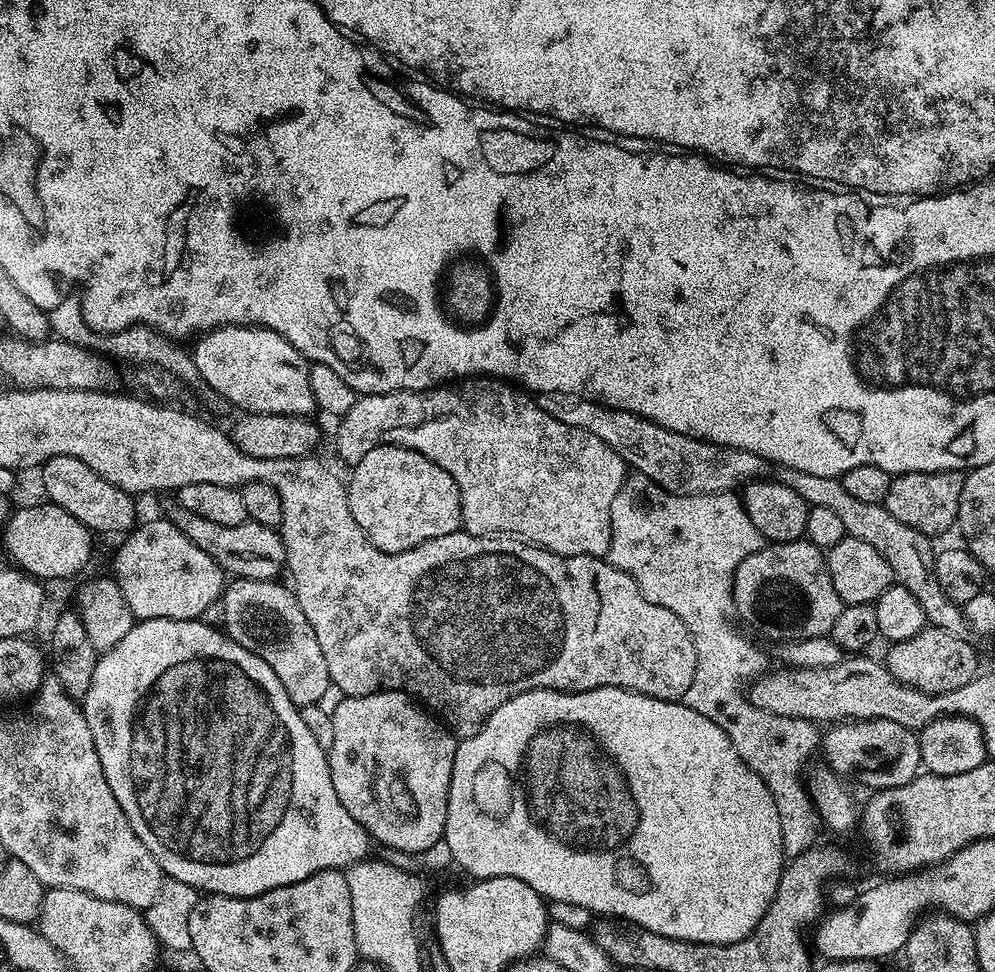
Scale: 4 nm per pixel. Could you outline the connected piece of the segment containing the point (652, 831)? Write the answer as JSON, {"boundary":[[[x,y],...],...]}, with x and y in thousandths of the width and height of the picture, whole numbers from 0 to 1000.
{"boundary":[[[538,708],[532,712],[515,716],[508,724],[501,726],[501,730],[496,730],[496,735],[492,735],[492,739],[484,747],[484,751],[480,751],[480,755],[465,758],[459,764],[456,776],[456,792],[452,796],[450,836],[448,837],[445,864],[452,868],[452,879],[455,886],[459,890],[462,888],[474,900],[471,902],[484,905],[491,905],[497,901],[521,903],[525,907],[529,907],[529,912],[533,912],[542,922],[547,923],[548,927],[577,928],[577,932],[589,932],[589,936],[593,936],[603,944],[626,944],[632,951],[640,951],[649,957],[657,957],[657,961],[669,961],[669,965],[685,965],[707,971],[733,971],[734,969],[742,969],[755,961],[762,953],[762,949],[766,949],[770,936],[780,923],[784,900],[790,888],[788,871],[786,870],[786,846],[782,837],[782,829],[778,825],[778,817],[774,817],[770,805],[766,805],[766,800],[762,796],[758,796],[758,792],[754,792],[754,788],[750,788],[750,784],[746,784],[742,772],[738,772],[738,763],[734,763],[732,756],[718,743],[714,743],[714,739],[693,730],[685,722],[653,718],[640,712],[633,712],[629,708],[598,708],[588,712],[559,712],[556,708]]]}

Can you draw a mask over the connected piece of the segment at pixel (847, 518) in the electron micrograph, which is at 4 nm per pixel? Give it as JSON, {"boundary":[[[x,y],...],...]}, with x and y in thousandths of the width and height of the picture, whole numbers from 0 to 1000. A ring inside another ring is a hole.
{"boundary":[[[789,481],[786,486],[786,497],[794,500],[794,504],[798,504],[798,508],[806,511],[812,520],[832,522],[836,528],[842,529],[842,533],[846,533],[851,550],[878,562],[878,566],[882,566],[882,570],[886,570],[886,574],[894,578],[899,600],[915,607],[915,611],[923,615],[923,621],[929,629],[929,637],[936,645],[951,648],[951,652],[959,652],[959,656],[971,659],[978,657],[979,649],[969,635],[968,624],[953,614],[944,598],[941,590],[942,565],[937,564],[938,557],[934,551],[919,545],[919,541],[911,541],[911,537],[903,537],[903,533],[898,533],[898,529],[894,529],[894,525],[890,525],[887,519],[865,516],[856,511],[841,491],[806,488],[806,484]]]}

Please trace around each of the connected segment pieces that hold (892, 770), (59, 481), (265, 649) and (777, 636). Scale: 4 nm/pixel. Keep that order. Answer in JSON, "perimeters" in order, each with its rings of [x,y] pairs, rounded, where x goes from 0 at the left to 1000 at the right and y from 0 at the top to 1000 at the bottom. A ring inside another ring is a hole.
{"perimeters":[[[[858,741],[844,743],[826,757],[826,775],[831,789],[846,800],[857,798],[872,813],[911,809],[918,800],[926,797],[925,758],[918,750],[903,747],[893,741]]],[[[55,469],[44,476],[38,489],[40,489],[40,498],[48,509],[45,511],[51,517],[57,519],[59,523],[64,523],[70,529],[74,529],[74,533],[78,533],[78,537],[85,539],[93,548],[128,549],[138,542],[137,519],[133,515],[136,513],[119,500],[107,496],[107,492],[94,488],[94,484],[86,479],[86,475],[69,469]]],[[[234,596],[223,610],[223,622],[225,621],[223,646],[232,658],[239,660],[247,669],[259,673],[259,677],[263,677],[263,681],[267,681],[267,685],[271,685],[271,689],[279,693],[279,702],[283,702],[287,714],[291,714],[291,718],[298,726],[321,724],[324,714],[328,714],[332,703],[328,677],[324,677],[324,665],[320,663],[320,656],[312,640],[308,640],[304,623],[299,623],[296,612],[288,604],[286,605],[277,597]]],[[[810,553],[789,560],[769,559],[766,566],[754,570],[738,591],[736,600],[736,624],[739,633],[744,633],[760,650],[765,650],[772,658],[809,658],[831,654],[836,649],[842,632],[846,632],[849,620],[844,616],[838,599],[834,599],[834,586],[829,569]]]]}

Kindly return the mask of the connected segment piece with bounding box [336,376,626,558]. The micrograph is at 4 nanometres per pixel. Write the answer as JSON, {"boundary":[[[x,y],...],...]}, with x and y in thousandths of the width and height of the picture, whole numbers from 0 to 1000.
{"boundary":[[[480,387],[470,389],[461,397],[439,397],[425,403],[385,403],[382,407],[363,406],[352,418],[352,422],[346,428],[341,429],[342,441],[338,444],[338,453],[342,456],[342,469],[350,476],[350,479],[357,479],[372,467],[381,457],[401,457],[403,461],[414,461],[423,465],[432,475],[444,479],[462,505],[462,534],[465,546],[474,551],[493,551],[495,549],[510,549],[515,553],[526,553],[541,564],[547,564],[550,568],[556,568],[562,572],[601,572],[610,573],[613,566],[615,553],[615,542],[613,541],[613,520],[617,517],[617,510],[621,504],[625,504],[629,493],[629,478],[624,469],[605,451],[597,451],[597,447],[589,447],[589,442],[581,442],[577,438],[569,438],[569,434],[561,434],[561,430],[553,430],[539,417],[538,410],[530,402],[516,397],[502,389],[492,387]]]}

